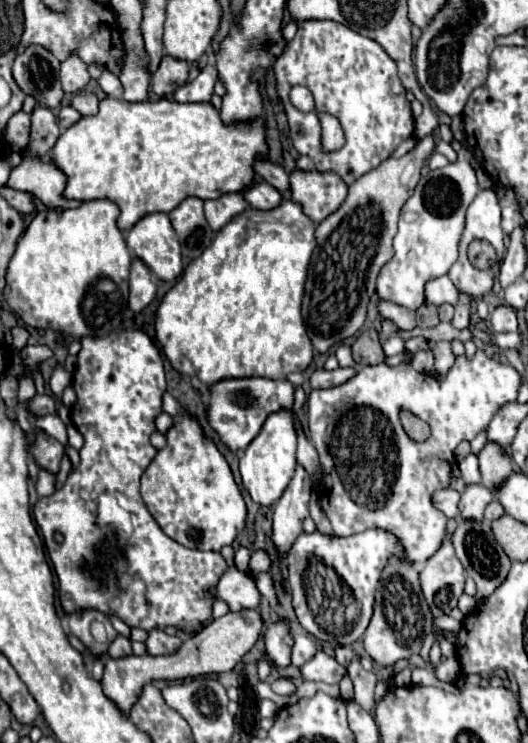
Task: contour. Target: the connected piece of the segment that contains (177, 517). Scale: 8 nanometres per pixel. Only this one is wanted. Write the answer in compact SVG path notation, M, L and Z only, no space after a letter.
M182 416L180 422L176 422L168 430L166 438L168 438L168 444L162 450L158 450L156 458L152 460L148 470L142 474L142 498L166 536L174 538L186 548L220 552L224 546L230 546L234 542L234 538L246 524L246 504L234 482L230 466L224 460L224 456L216 450L212 440L204 436L198 422L190 416Z

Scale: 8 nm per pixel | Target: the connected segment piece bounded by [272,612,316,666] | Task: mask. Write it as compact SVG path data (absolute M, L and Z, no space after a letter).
M272 612L272 622L278 622L278 620L288 626L290 636L294 638L292 664L294 664L294 666L302 666L302 662L310 660L310 658L316 654L316 644L314 644L314 640L312 640L308 634L304 634L300 628L296 628L286 616L282 616L282 614L278 614L278 612Z

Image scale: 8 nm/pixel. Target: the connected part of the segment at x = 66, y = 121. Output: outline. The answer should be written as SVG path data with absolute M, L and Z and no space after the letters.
M62 106L58 118L60 118L60 126L62 126L62 130L66 130L68 126L72 126L72 124L80 118L80 114L78 114L72 106Z

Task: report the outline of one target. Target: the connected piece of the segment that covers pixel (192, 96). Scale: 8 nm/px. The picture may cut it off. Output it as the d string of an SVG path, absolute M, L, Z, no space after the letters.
M210 62L196 80L192 80L190 84L180 86L174 92L174 100L176 102L210 102L212 94L214 94L214 84L218 78L218 70L214 66L214 62Z

